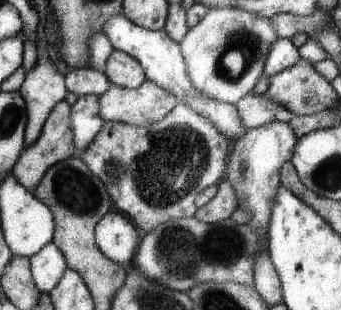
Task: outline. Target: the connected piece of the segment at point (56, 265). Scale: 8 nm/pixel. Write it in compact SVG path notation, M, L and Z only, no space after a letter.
M55 242L49 243L31 259L32 276L42 294L56 289L68 269L67 258Z

